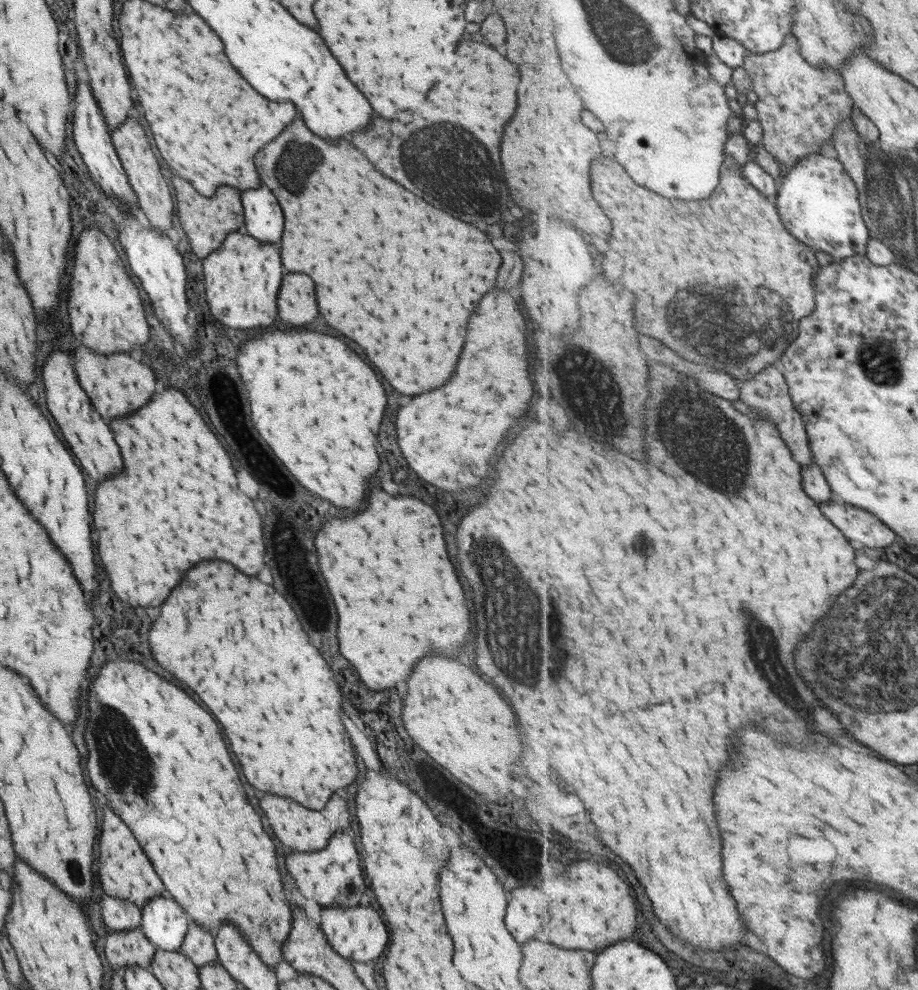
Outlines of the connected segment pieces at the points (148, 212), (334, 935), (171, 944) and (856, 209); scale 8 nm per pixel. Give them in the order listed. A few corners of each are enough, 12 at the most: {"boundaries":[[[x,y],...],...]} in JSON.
{"boundaries":[[[127,118],[110,131],[151,228],[171,226],[173,200],[145,130]],[[321,906],[328,945],[353,962],[375,960],[387,930],[373,908]],[[164,891],[140,911],[143,936],[178,952],[190,923]],[[837,154],[784,173],[788,229],[834,261],[867,255],[860,192]]]}

